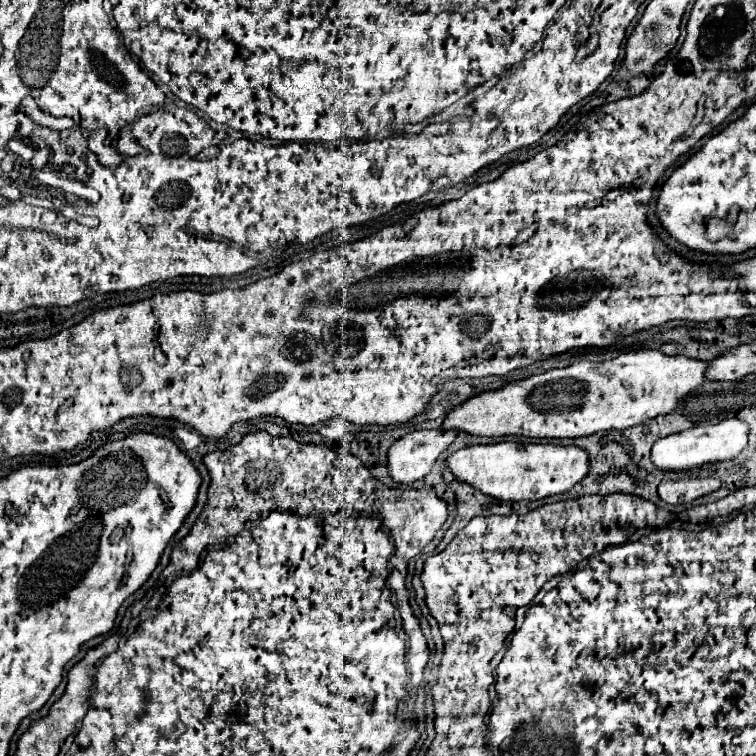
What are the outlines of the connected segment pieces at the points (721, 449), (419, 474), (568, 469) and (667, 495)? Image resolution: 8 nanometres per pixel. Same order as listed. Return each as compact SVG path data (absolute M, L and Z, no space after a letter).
M726 418L718 424L706 424L706 426L696 426L678 434L670 434L666 438L660 438L652 446L652 464L660 470L690 470L696 466L704 466L710 462L722 462L736 458L748 444L748 434L750 428L744 420L738 418Z
M420 430L402 436L388 452L390 476L398 484L412 484L424 478L456 436L458 430Z
M506 440L498 444L462 448L448 458L448 468L456 480L466 482L492 498L506 502L532 502L564 494L574 484L582 482L590 472L590 456L578 446L520 444Z
M686 478L676 482L660 482L658 496L668 504L684 504L718 488L720 488L718 478Z

